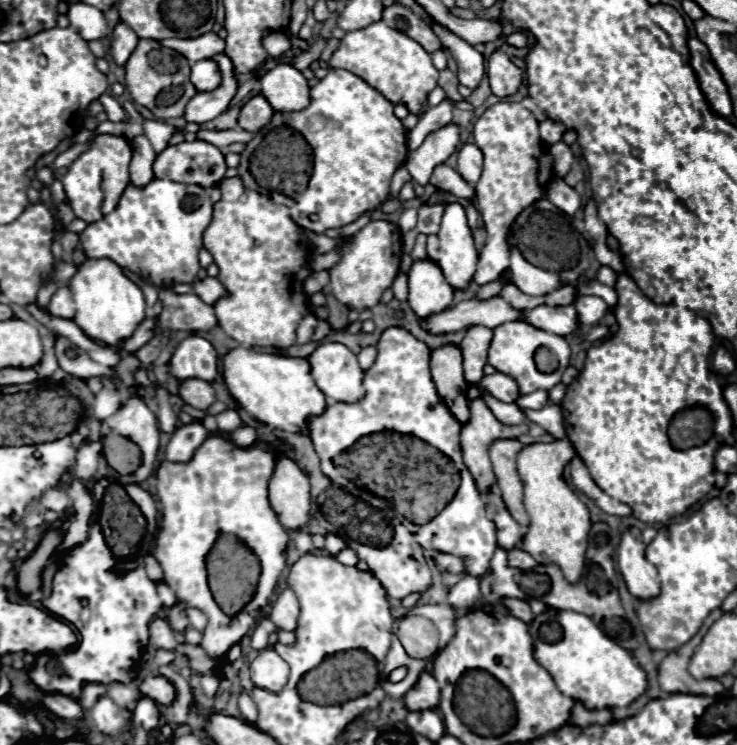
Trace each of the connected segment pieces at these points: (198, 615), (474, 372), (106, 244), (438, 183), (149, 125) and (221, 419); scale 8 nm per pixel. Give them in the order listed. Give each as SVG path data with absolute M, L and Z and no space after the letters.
M188 607L188 609L186 609L186 615L188 615L188 621L190 621L190 625L192 625L194 629L204 631L204 627L206 627L206 615L204 615L200 609Z
M474 325L466 331L466 337L460 343L462 359L464 359L464 377L468 383L476 383L482 379L482 367L486 365L488 343L492 341L492 329Z
M152 179L148 187L140 189L128 185L120 197L118 207L100 221L90 223L80 233L80 243L88 259L102 259L102 257L112 259L122 269L140 275L146 283L164 289L176 283L194 283L200 271L198 251L202 249L202 233L210 221L212 221L212 201L204 187L172 183L170 179Z
M438 165L434 169L431 177L430 184L440 191L448 191L456 197L462 197L462 199L468 199L472 201L474 199L474 187L468 185L452 167L448 165Z
M142 121L144 135L150 139L152 147L156 153L164 151L164 147L168 147L168 141L172 137L170 129L168 127L174 127L174 125L168 125L164 121Z
M234 409L222 411L216 419L218 419L218 431L224 431L224 433L230 433L230 431L242 427L242 419Z

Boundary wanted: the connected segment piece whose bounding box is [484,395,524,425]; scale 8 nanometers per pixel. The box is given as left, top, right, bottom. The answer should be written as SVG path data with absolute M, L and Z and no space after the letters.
M484 395L484 403L490 407L490 411L496 415L496 419L500 423L504 423L504 425L518 425L518 423L524 421L522 411L514 403L510 403L510 405L508 403L500 403L500 401L496 401L490 395Z

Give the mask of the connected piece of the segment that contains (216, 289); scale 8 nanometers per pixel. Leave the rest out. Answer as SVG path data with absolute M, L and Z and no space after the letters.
M206 277L202 281L196 281L192 287L194 287L194 293L208 305L214 305L226 293L224 285L214 277Z

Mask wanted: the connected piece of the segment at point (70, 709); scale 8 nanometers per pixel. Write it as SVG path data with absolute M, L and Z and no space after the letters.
M42 693L40 703L44 707L48 707L48 711L54 713L56 717L60 717L60 719L68 719L68 721L82 719L82 707L74 699L66 697L66 695L60 695L60 693L56 693L56 695Z

